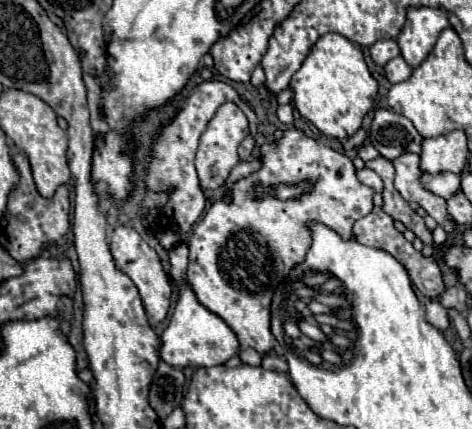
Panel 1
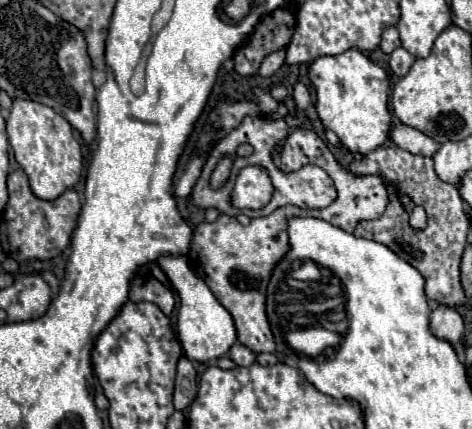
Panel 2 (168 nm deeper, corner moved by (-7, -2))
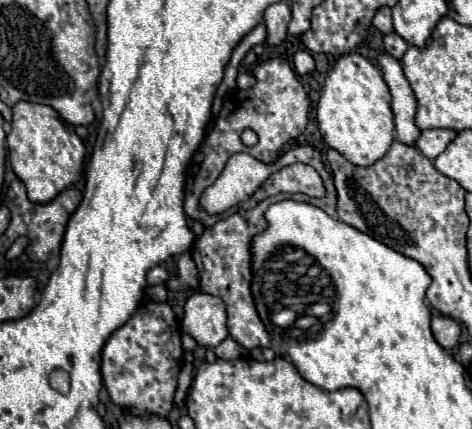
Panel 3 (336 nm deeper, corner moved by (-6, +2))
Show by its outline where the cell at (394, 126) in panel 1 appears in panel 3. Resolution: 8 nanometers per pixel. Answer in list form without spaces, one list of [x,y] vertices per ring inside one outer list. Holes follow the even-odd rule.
[[[423,130],[421,136],[417,138],[415,146],[429,158],[429,160],[435,160],[443,150],[445,146],[455,138],[455,132],[453,130]]]

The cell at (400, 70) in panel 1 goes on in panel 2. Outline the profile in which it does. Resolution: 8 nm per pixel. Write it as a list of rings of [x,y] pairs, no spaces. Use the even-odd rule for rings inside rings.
[[[396,48],[396,50],[390,54],[390,68],[392,68],[392,72],[394,72],[396,76],[402,78],[402,76],[410,70],[410,66],[412,66],[414,60],[416,60],[416,58],[414,58],[408,50]]]

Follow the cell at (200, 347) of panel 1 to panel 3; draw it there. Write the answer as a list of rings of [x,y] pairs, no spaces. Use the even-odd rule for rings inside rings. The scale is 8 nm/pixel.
[[[201,290],[193,292],[185,302],[183,332],[193,336],[199,346],[219,346],[229,336],[223,300],[215,298],[213,294],[203,294]]]

